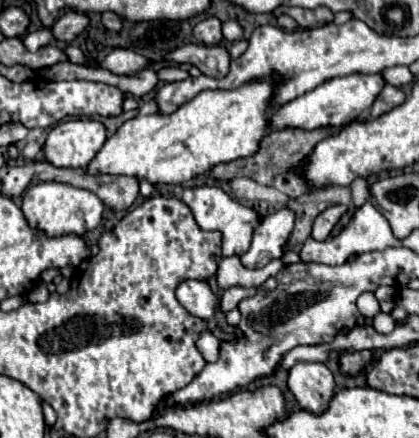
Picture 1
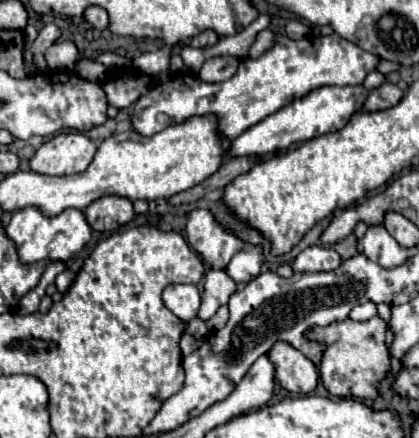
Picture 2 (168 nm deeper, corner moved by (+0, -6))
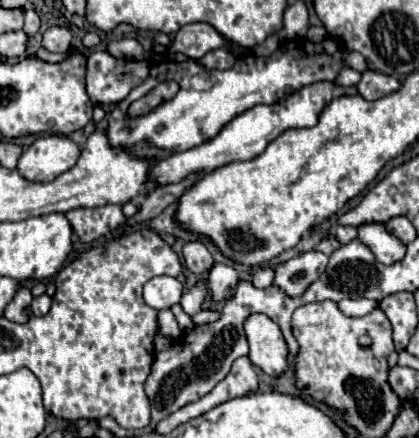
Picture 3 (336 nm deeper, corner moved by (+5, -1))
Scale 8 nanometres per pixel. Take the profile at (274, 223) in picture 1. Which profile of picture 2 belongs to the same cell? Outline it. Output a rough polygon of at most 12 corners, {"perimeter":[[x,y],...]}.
{"perimeter":[[261,249],[239,251],[225,273],[249,283],[261,271]]}

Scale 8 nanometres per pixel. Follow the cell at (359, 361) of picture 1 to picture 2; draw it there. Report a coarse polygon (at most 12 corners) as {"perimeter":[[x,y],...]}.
{"perimeter":[[335,321],[319,377],[341,399],[375,399],[389,375],[385,323]]}

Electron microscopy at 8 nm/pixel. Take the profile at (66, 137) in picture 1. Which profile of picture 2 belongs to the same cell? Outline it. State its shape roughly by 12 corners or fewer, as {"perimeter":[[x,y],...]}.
{"perimeter":[[59,133],[31,157],[31,171],[73,175],[97,147],[83,133]]}

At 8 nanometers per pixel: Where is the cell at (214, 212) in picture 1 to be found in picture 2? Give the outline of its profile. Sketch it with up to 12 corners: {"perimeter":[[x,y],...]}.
{"perimeter":[[211,211],[187,217],[187,243],[211,269],[243,249]]}

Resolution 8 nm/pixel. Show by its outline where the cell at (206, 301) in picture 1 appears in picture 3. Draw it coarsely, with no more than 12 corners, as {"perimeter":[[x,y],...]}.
{"perimeter":[[156,276],[144,284],[144,300],[156,310],[180,302],[178,278]]}

